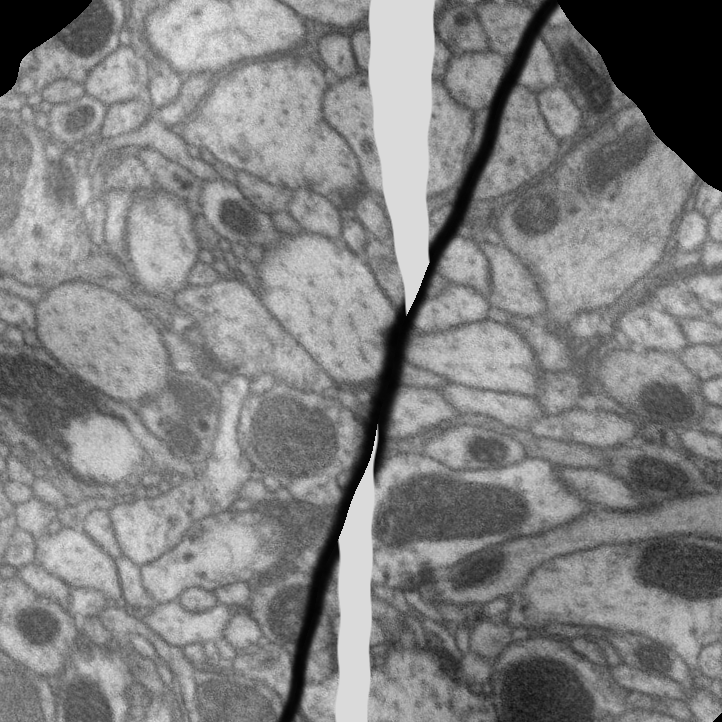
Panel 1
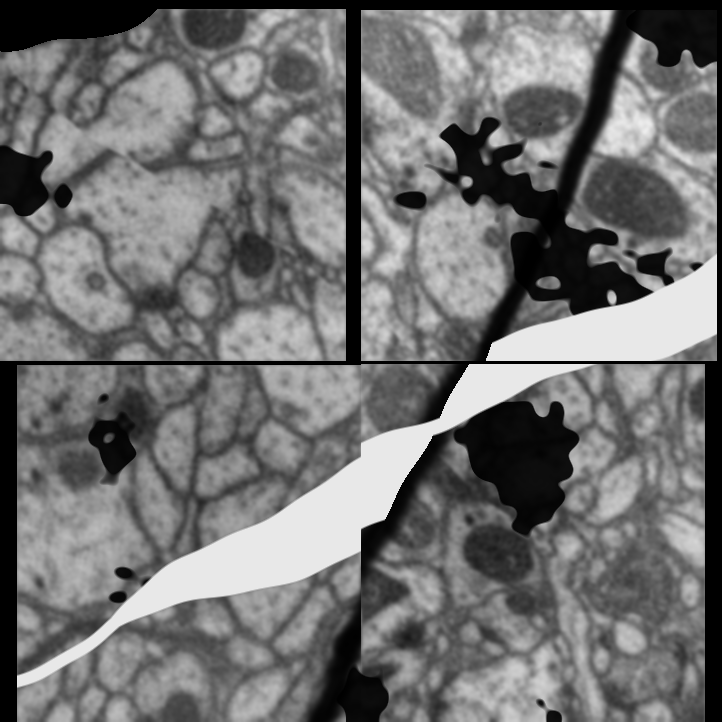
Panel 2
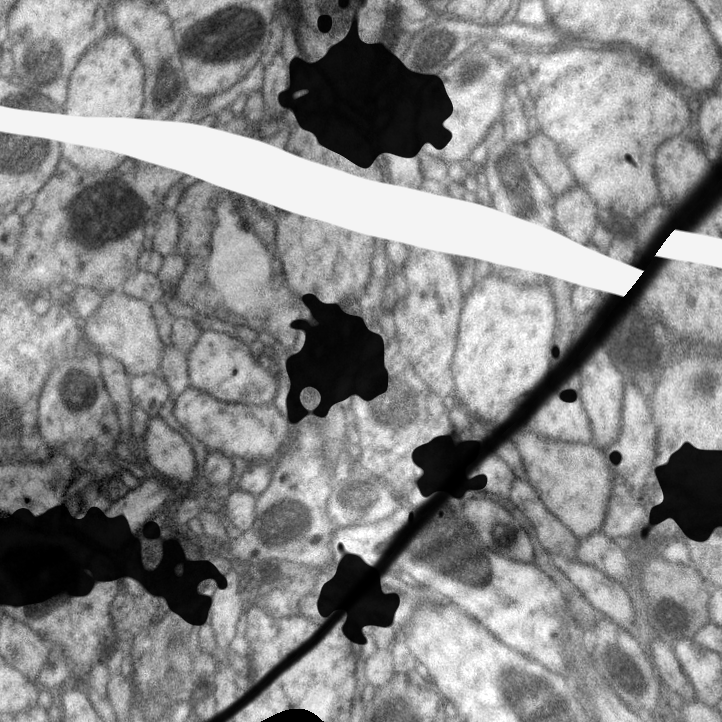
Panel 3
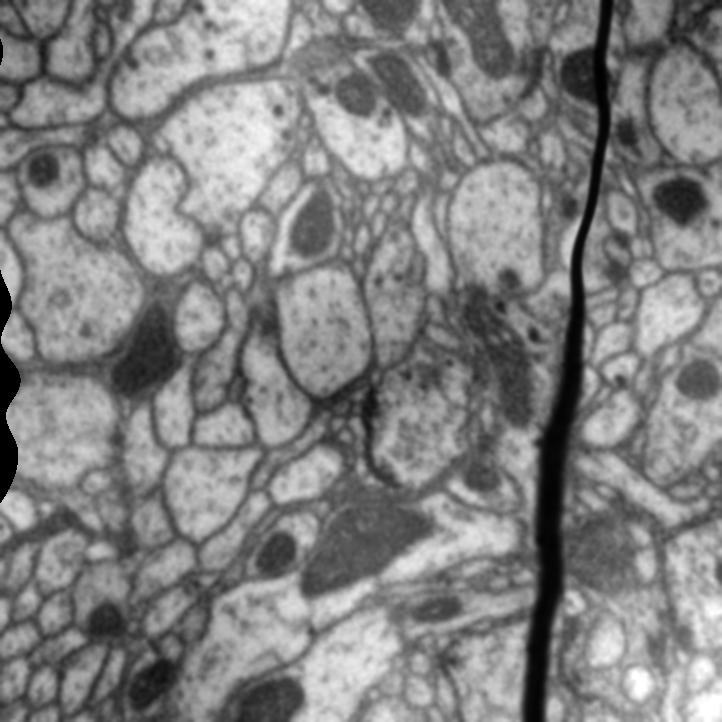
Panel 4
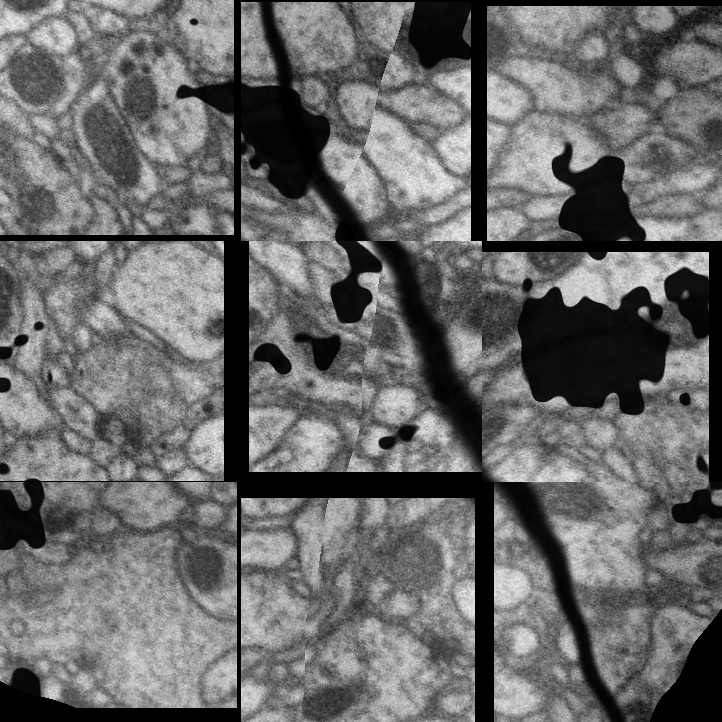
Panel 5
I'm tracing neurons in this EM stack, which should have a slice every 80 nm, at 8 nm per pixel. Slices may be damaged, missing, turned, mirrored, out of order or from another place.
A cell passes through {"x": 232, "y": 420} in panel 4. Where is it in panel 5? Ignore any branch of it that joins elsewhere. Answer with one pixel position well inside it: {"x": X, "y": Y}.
{"x": 460, "y": 147}

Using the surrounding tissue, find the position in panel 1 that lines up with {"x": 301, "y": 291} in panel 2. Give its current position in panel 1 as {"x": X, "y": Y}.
{"x": 249, "y": 279}

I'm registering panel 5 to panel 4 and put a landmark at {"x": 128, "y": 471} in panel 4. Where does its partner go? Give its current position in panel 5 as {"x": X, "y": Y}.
{"x": 565, "y": 83}

